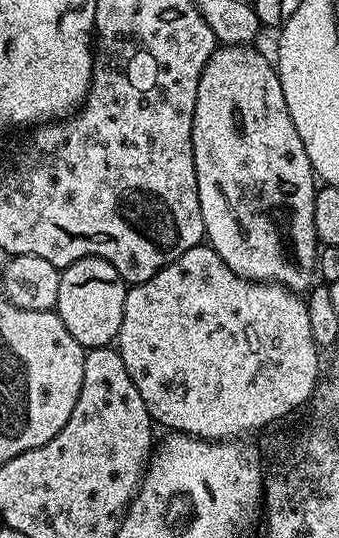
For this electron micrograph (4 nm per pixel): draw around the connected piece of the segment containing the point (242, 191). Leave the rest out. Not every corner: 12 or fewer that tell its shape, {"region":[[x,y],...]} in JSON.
{"region":[[219,45],[196,88],[205,241],[315,285],[316,175],[275,63]]}

